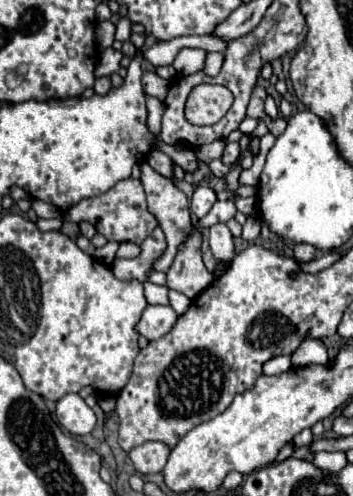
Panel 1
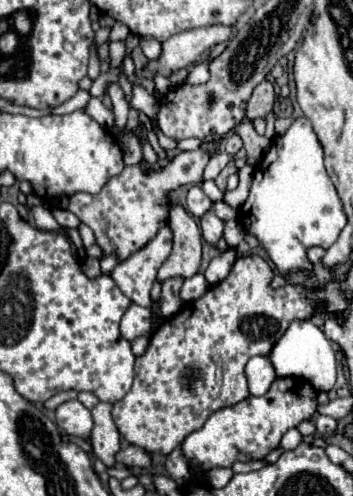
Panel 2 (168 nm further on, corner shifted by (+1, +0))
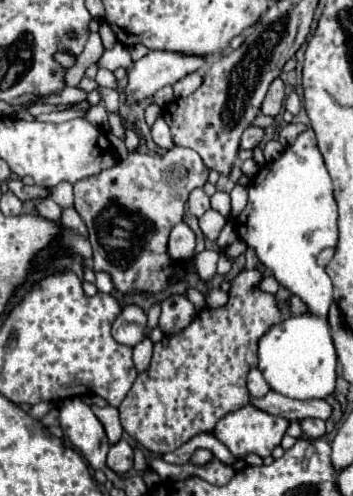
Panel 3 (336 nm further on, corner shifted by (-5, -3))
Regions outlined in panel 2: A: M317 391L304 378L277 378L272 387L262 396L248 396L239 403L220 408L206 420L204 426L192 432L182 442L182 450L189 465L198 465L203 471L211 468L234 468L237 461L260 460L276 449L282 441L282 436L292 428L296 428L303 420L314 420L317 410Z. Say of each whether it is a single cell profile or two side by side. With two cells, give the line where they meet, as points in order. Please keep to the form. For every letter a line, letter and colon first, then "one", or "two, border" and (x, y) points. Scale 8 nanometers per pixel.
A: one

